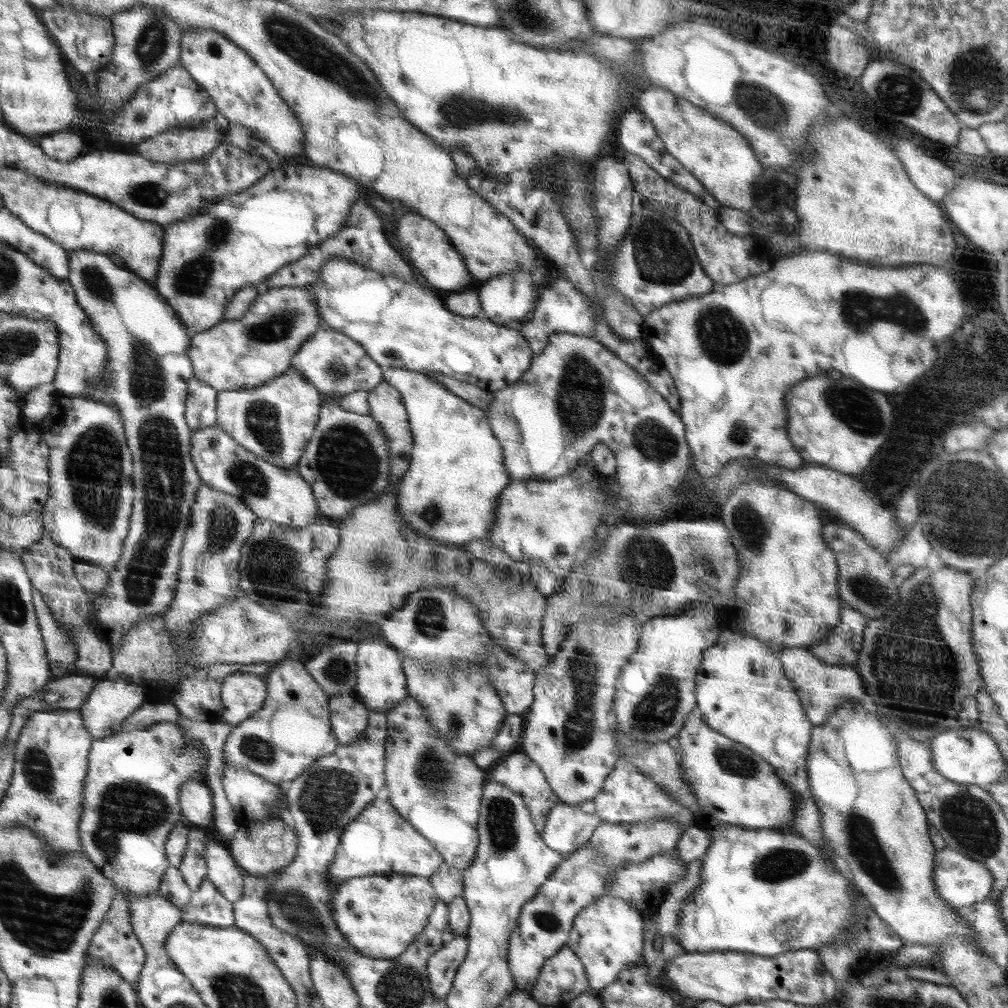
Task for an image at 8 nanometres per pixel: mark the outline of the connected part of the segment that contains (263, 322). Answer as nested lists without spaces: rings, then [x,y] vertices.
[[[308,286],[304,287],[284,287],[284,288],[274,288],[268,290],[260,294],[254,304],[250,306],[249,312],[246,312],[242,318],[238,320],[222,320],[222,322],[215,324],[214,327],[210,328],[210,330],[200,331],[197,333],[192,333],[192,340],[190,344],[190,348],[188,348],[188,355],[194,364],[194,372],[195,379],[198,379],[206,384],[212,385],[218,392],[220,391],[228,391],[228,390],[236,390],[238,389],[248,389],[260,386],[262,384],[266,384],[271,382],[276,377],[281,376],[290,368],[290,364],[293,363],[293,358],[298,352],[298,349],[306,342],[307,338],[310,338],[314,332],[320,330],[322,328],[322,315],[320,315],[319,302],[317,302],[317,298],[312,290]]]

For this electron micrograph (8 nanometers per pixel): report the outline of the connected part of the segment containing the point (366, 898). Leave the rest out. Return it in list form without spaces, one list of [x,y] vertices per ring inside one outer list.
[[[407,873],[368,875],[332,887],[330,905],[345,941],[369,959],[396,958],[416,940],[438,899],[428,877]]]

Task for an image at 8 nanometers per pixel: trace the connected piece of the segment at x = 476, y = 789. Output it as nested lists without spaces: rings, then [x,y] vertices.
[[[408,696],[402,703],[398,703],[386,716],[387,729],[390,731],[386,741],[386,786],[389,792],[387,800],[400,816],[405,817],[427,837],[442,854],[444,862],[462,872],[471,866],[471,862],[478,855],[479,811],[480,804],[483,804],[484,772],[476,766],[470,756],[456,753],[443,738],[440,738],[440,732],[432,725],[424,704],[414,696]]]

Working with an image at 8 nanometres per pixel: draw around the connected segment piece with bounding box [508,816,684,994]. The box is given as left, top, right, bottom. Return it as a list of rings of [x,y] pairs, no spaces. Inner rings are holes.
[[[666,816],[648,822],[622,825],[602,822],[596,827],[590,842],[579,851],[574,851],[570,858],[563,860],[560,867],[539,888],[539,894],[534,900],[527,902],[519,915],[511,932],[508,959],[508,968],[515,977],[516,989],[528,994],[532,992],[544,963],[566,946],[574,918],[583,908],[607,892],[607,882],[611,874],[623,862],[643,862],[656,853],[672,851],[683,834],[683,828]]]

